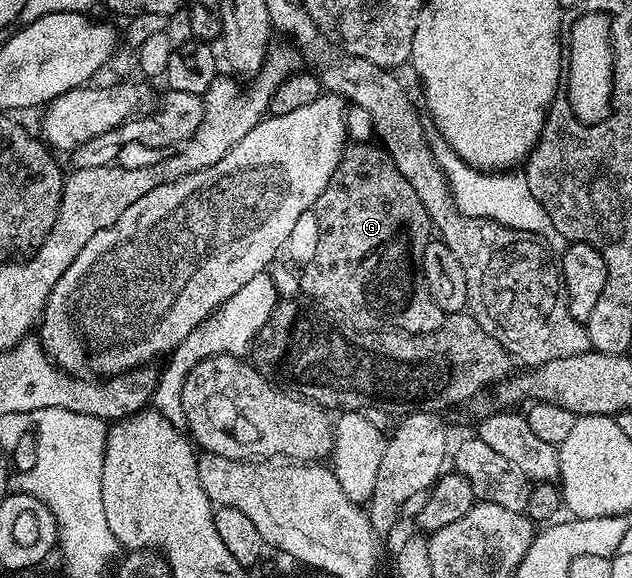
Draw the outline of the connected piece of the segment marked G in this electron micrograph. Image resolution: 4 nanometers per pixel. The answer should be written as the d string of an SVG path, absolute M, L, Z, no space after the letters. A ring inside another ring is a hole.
M349 144L344 150L344 158L338 163L334 175L330 175L330 183L326 183L326 191L322 191L322 195L318 195L314 206L314 214L316 213L316 250L312 253L312 262L300 273L300 287L303 296L308 296L305 298L316 303L323 303L325 306L333 305L333 307L328 307L339 311L351 324L365 331L433 333L446 320L446 315L438 307L438 303L434 303L434 295L430 295L430 287L424 278L424 256L429 241L433 240L434 226L426 207L422 207L422 199L418 199L418 191L414 191L414 187L410 187L410 183L404 178L402 171L398 171L398 167L392 156L389 155L388 150L379 144L376 144L377 146L372 144Z

